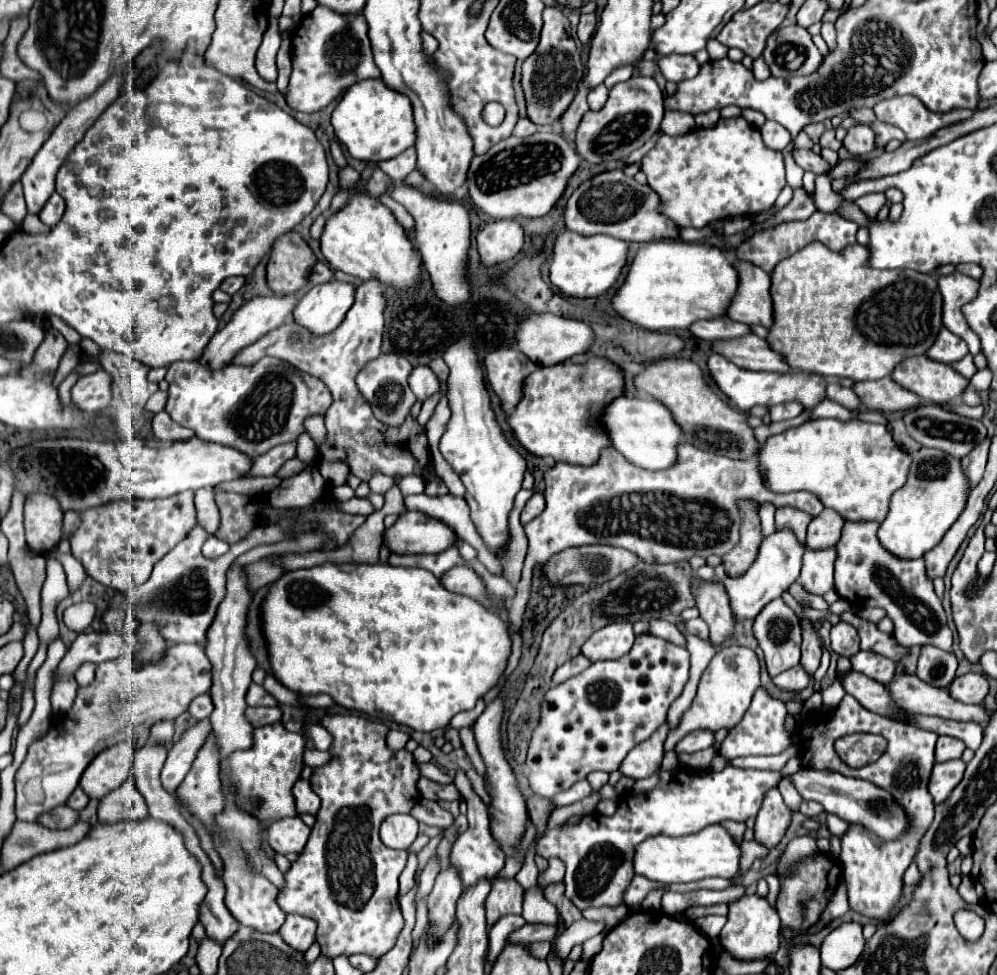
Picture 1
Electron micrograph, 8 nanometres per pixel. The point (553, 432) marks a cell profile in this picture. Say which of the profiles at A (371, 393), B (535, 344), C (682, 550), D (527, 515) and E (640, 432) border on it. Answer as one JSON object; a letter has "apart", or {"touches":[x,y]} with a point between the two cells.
{"A":"apart","B":{"touches":[561,361]},"C":{"touches":[584,464]},"D":"apart","E":{"touches":[598,422]}}

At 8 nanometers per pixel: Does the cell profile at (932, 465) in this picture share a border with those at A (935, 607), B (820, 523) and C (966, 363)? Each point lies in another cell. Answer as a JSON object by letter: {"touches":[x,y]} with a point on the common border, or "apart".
{"A":{"touches":[890,550]},"B":"apart","C":"apart"}

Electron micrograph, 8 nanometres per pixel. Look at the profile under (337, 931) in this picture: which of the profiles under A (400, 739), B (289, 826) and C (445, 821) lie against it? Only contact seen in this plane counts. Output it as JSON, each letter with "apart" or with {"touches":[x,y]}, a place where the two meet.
{"A":{"touches":[388,746]},"B":{"touches":[307,841]},"C":{"touches":[414,804]}}

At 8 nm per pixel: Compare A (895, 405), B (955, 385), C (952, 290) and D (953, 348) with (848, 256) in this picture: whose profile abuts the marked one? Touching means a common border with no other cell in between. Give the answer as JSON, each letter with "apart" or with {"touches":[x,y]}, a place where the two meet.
{"A":{"touches":[871,379]},"B":{"touches":[904,359]},"C":{"touches":[941,301]},"D":{"touches":[934,341]}}

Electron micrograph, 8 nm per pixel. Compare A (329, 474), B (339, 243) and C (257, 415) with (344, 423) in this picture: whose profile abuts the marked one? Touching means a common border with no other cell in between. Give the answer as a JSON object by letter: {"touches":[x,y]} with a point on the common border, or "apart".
{"A":{"touches":[337,460]},"B":{"touches":[376,279]},"C":{"touches":[323,382]}}

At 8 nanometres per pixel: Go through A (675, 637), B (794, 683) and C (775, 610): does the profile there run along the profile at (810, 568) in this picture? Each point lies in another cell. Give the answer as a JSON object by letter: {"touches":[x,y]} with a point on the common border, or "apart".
{"A":"apart","B":"apart","C":"apart"}

